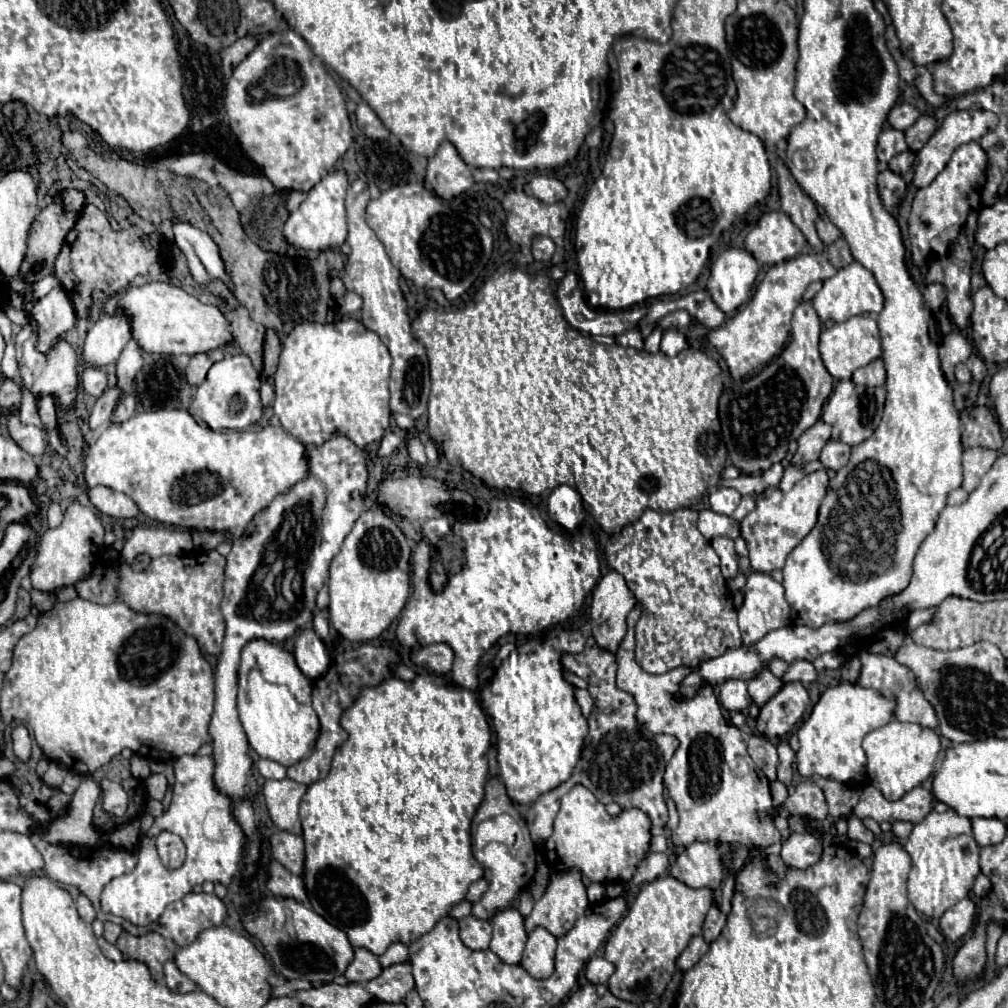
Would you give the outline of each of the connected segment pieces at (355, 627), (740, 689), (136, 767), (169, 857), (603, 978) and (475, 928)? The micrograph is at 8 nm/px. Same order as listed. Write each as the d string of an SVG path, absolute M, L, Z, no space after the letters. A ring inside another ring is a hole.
M374 506L372 510L366 510L354 524L352 532L346 536L342 550L334 556L330 564L330 624L336 628L336 632L350 640L350 642L366 642L372 638L378 638L390 624L400 616L408 594L410 594L410 546L406 542L406 536L400 532L400 528L382 514L380 506Z
M726 680L720 686L720 702L726 710L746 710L752 704L752 698L748 694L744 680Z
M134 754L134 756L132 756L132 760L130 760L130 768L132 768L134 778L138 778L138 780L144 780L144 778L148 778L148 776L150 776L150 768L148 768L146 760L138 758L136 754Z
M162 832L160 834L160 846L158 846L158 854L160 860L166 864L166 868L178 868L184 862L186 856L186 846L182 842L182 838L178 838L172 832Z
M594 956L586 964L586 978L590 984L606 984L612 972L614 972L614 966L602 956Z
M472 914L462 918L460 922L460 938L472 950L486 950L492 938L492 926L488 920L474 918Z

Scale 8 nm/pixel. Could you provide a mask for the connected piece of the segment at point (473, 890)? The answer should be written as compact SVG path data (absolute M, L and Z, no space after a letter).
M480 878L480 880L476 880L474 884L470 884L470 888L468 888L468 894L466 894L466 900L470 900L472 904L474 902L478 902L480 898L482 898L482 894L488 890L488 882L486 882L486 878Z

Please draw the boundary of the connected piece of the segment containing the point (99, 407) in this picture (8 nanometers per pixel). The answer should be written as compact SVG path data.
M114 386L114 388L108 388L108 390L96 400L96 404L94 404L92 412L90 412L90 418L88 418L88 426L90 426L92 430L96 430L98 426L102 426L104 422L110 420L112 412L114 412L114 408L116 408L118 398L120 398L120 390Z

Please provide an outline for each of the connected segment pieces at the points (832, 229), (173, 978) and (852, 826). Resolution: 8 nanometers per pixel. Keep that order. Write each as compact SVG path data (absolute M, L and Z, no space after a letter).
M818 218L818 220L816 220L816 230L818 230L820 240L822 240L826 246L830 246L834 240L840 238L840 230L838 230L830 220L826 220L826 218Z
M168 960L164 964L164 976L166 976L168 988L174 990L174 992L192 992L192 990L196 990L196 984L178 970L174 960Z
M856 816L848 818L848 838L860 840L860 842L866 842L866 844L874 842L874 834L868 828L864 828L862 820L856 818Z

